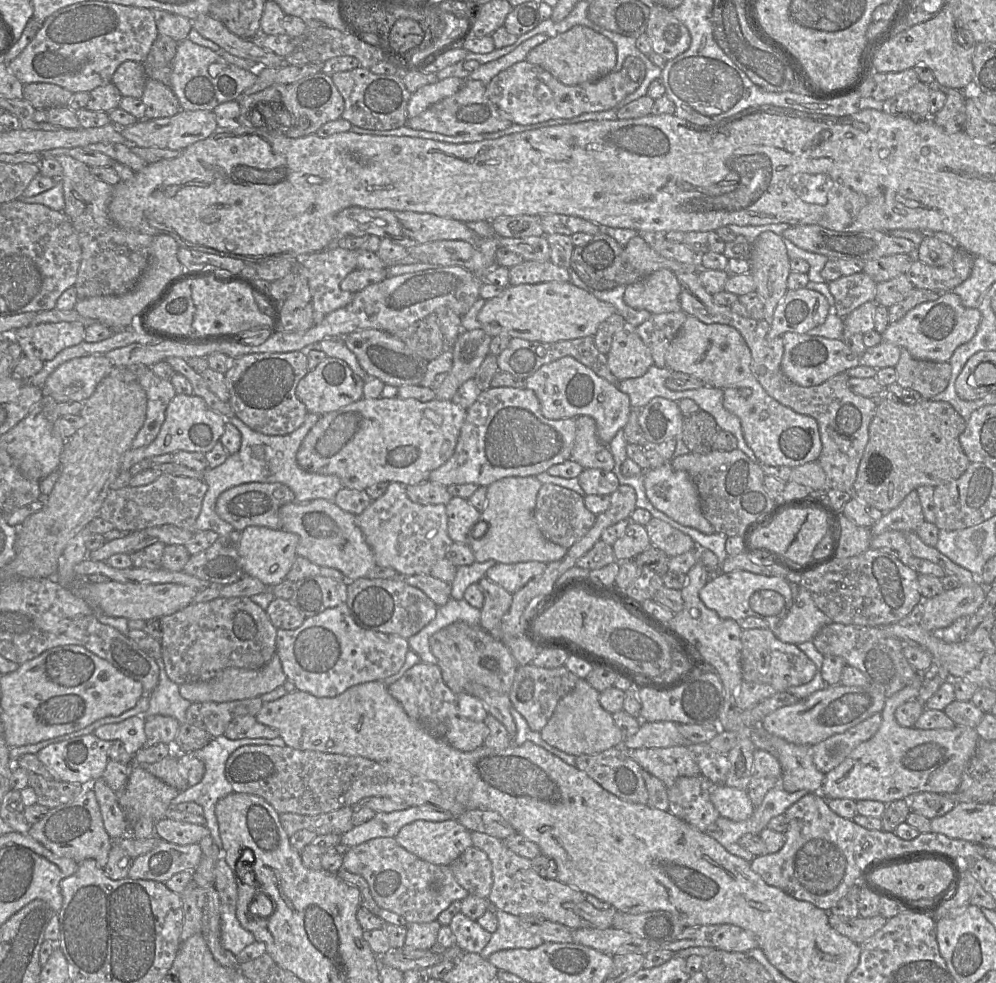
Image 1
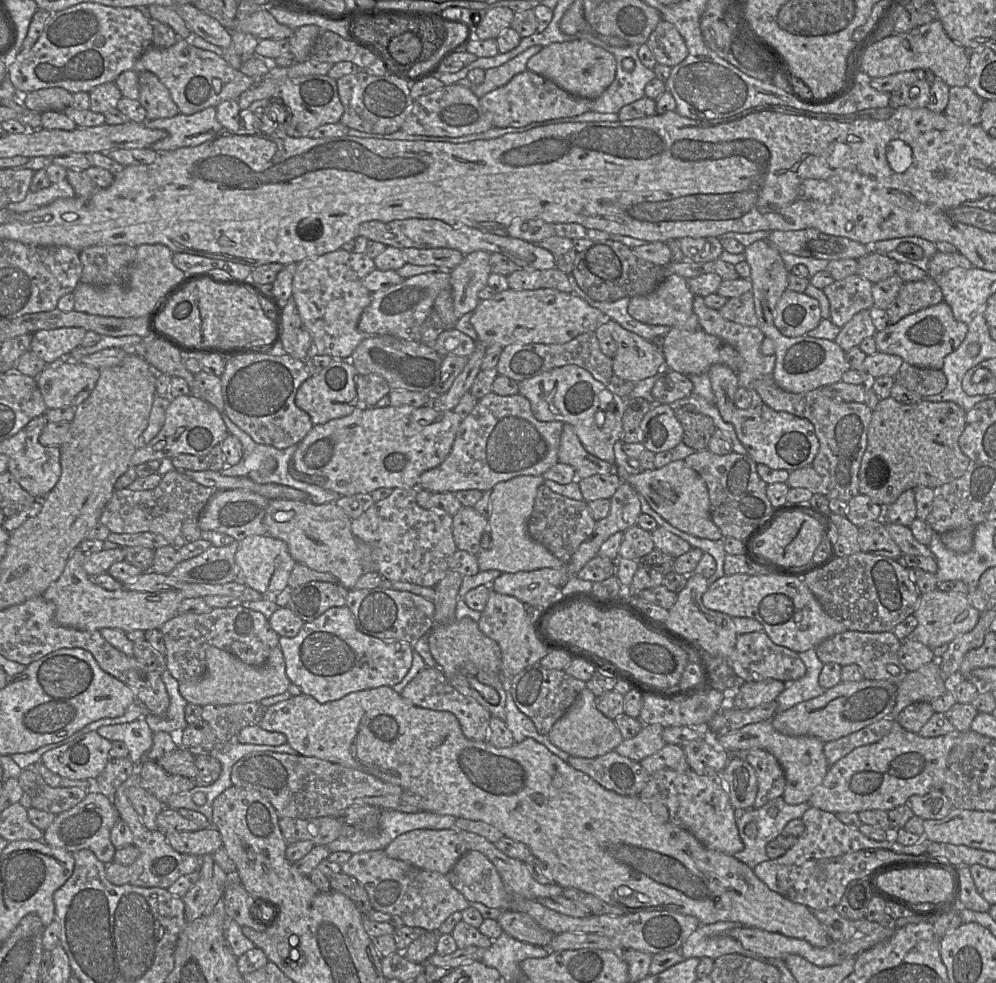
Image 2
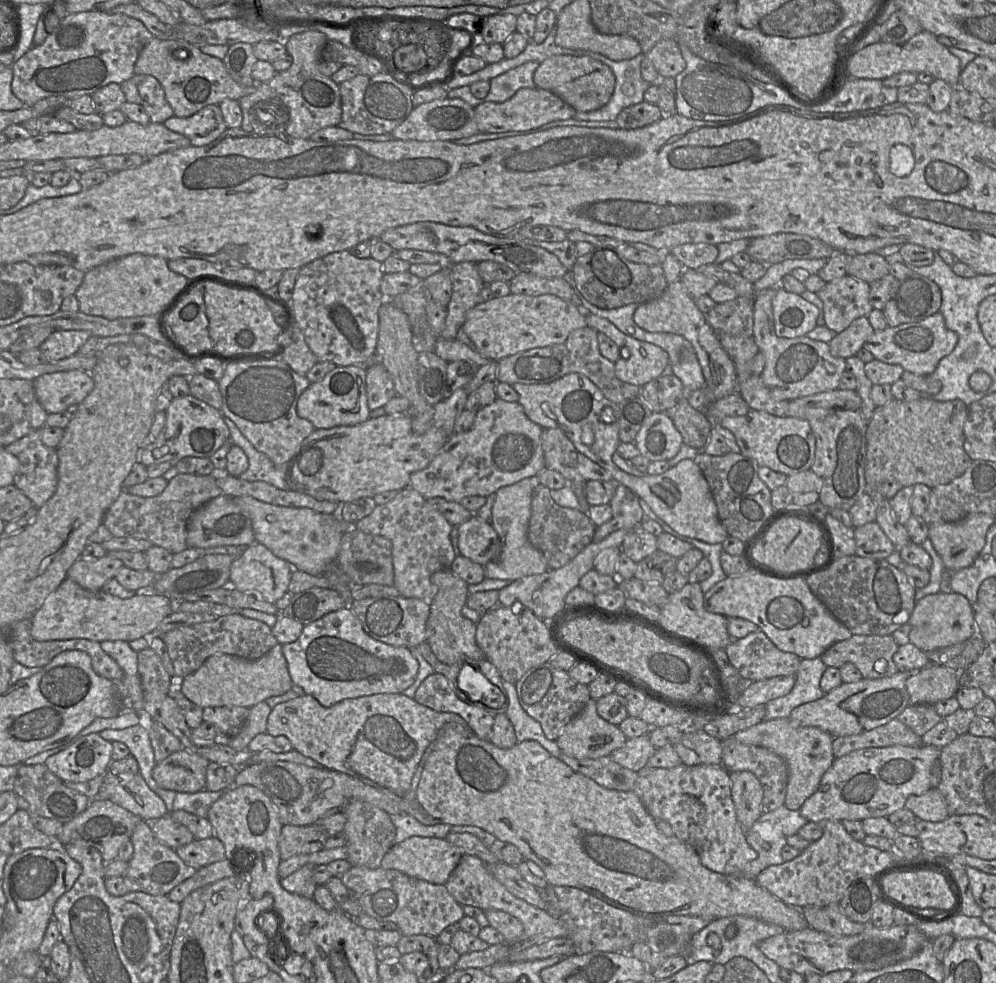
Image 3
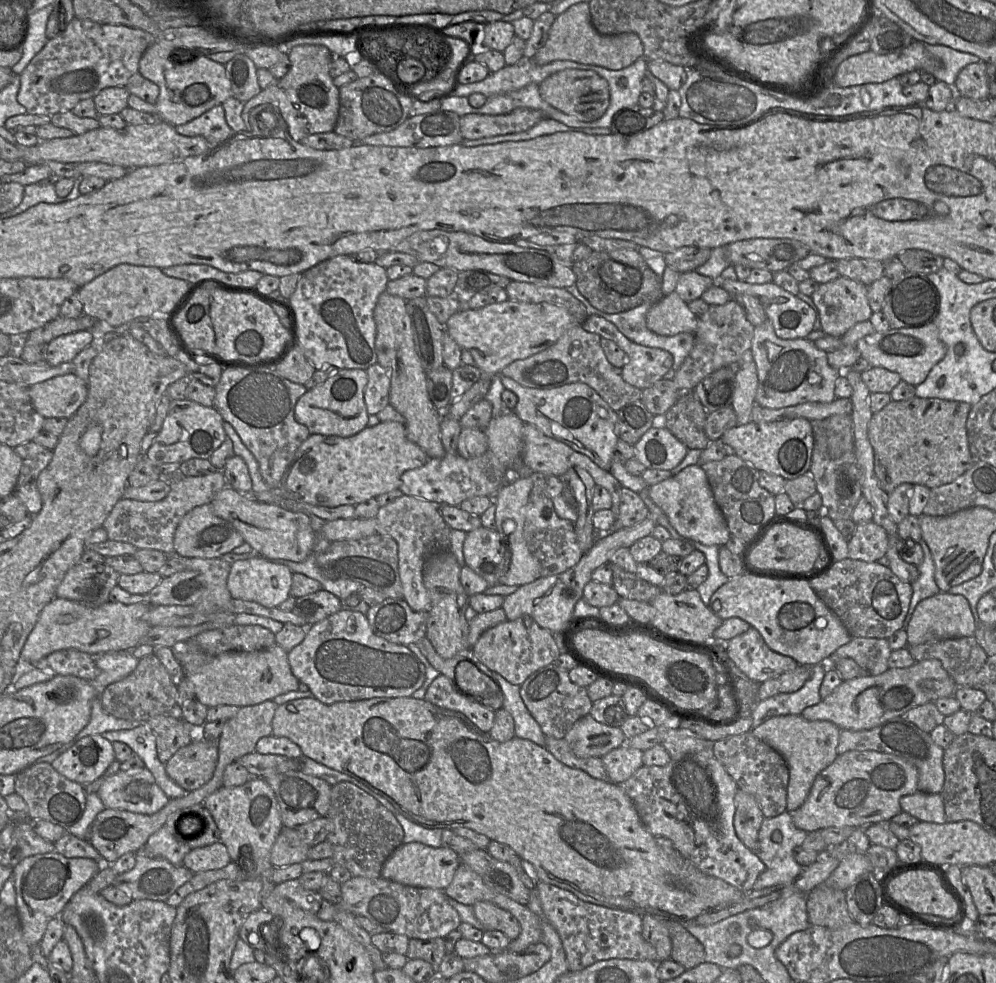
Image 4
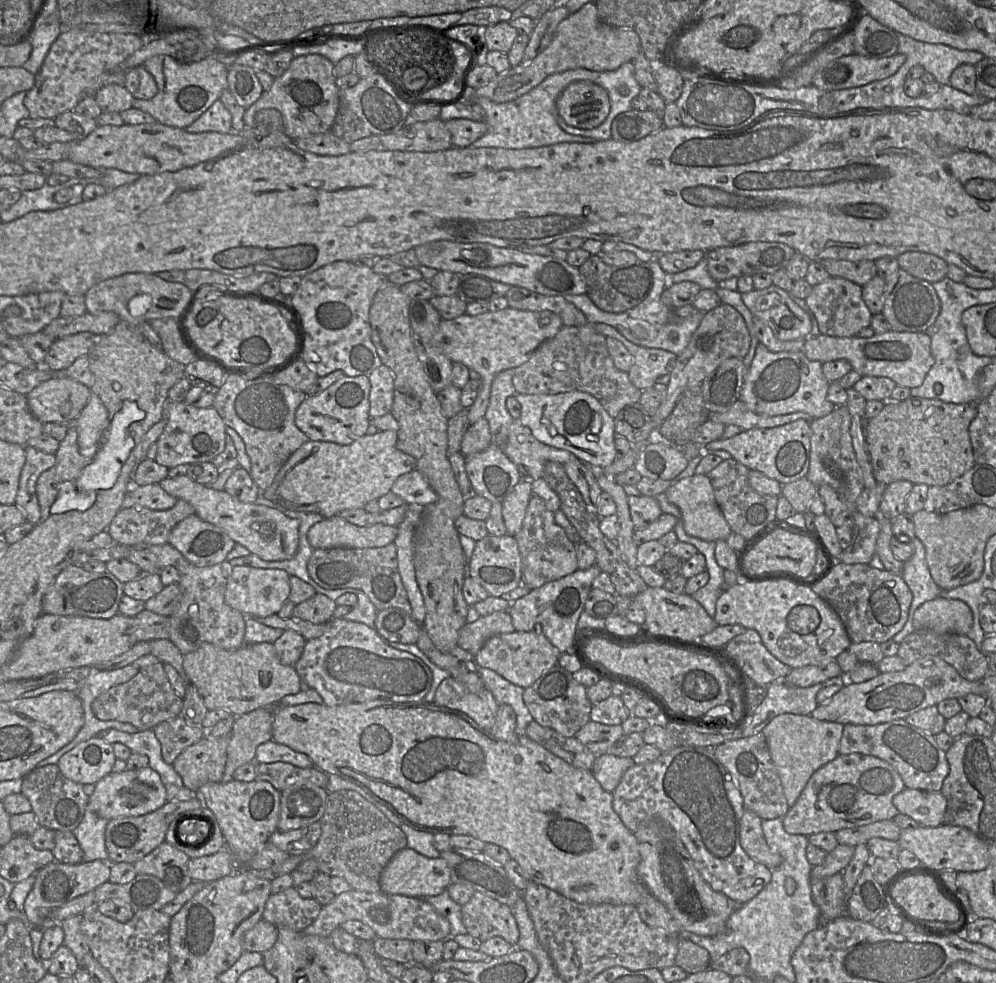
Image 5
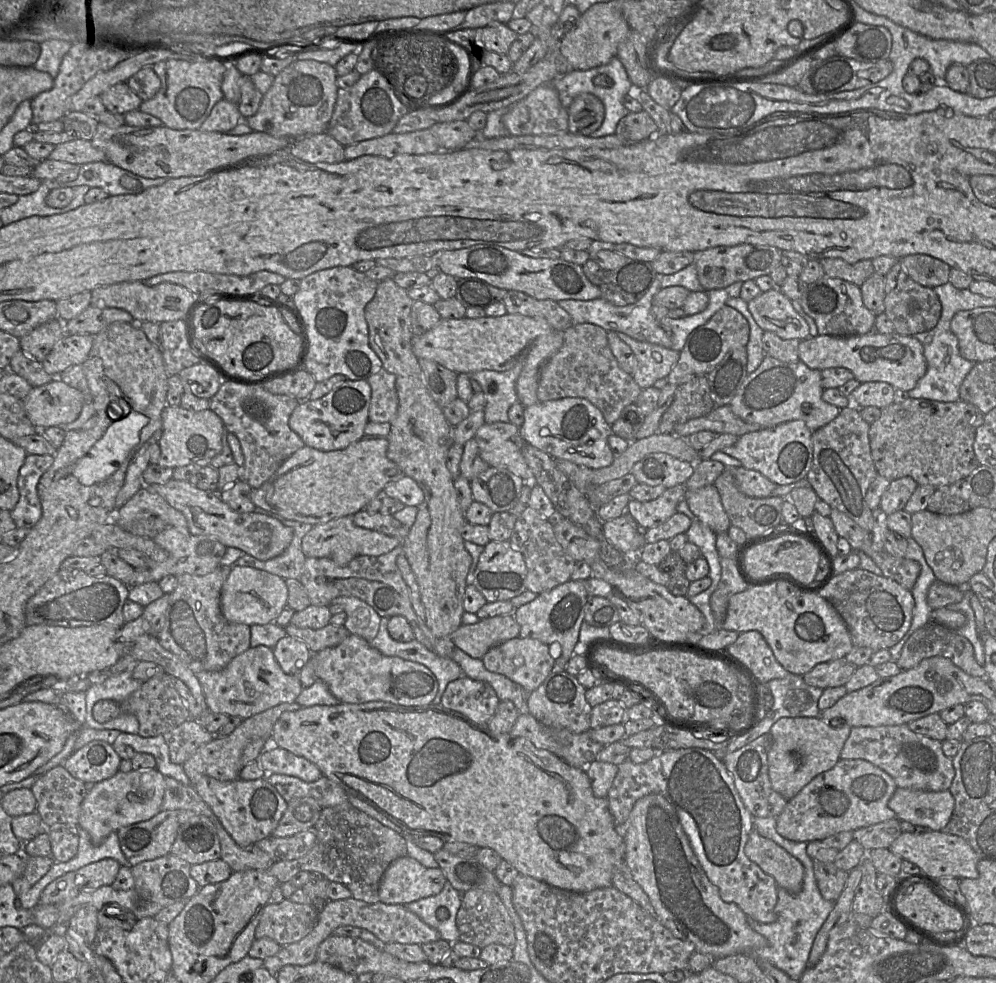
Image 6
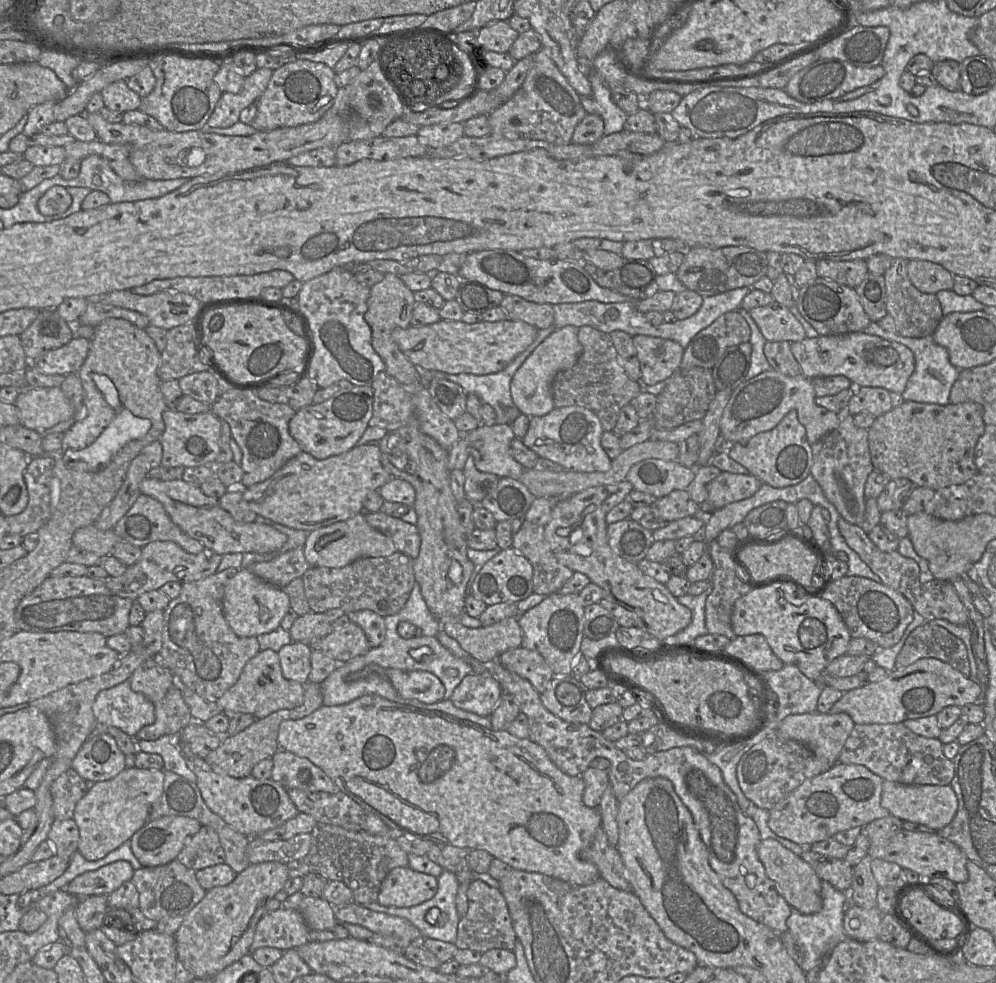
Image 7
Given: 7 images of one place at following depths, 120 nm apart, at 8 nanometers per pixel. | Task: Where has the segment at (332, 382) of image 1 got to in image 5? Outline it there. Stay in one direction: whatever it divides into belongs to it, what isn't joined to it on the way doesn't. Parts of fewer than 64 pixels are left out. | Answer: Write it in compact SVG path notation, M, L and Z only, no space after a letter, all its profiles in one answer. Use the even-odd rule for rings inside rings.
M344 376L316 395L307 395L295 412L295 424L312 441L349 445L366 435L370 424L368 376Z

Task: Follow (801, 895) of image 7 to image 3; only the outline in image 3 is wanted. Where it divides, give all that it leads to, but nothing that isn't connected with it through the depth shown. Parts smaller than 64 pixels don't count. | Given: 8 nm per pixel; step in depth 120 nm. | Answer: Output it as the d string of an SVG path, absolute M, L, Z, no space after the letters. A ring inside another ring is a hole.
M749 771L731 772L729 777L737 819L746 831L762 814L763 788L757 777Z

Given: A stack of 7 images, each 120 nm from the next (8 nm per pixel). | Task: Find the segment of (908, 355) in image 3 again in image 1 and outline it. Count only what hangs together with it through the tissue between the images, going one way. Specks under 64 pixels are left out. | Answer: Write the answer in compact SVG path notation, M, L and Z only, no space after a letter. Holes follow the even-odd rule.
M953 291L944 292L936 300L921 303L897 322L890 323L881 334L882 341L905 348L915 359L949 362L954 351L973 338L980 321L979 310L963 306Z

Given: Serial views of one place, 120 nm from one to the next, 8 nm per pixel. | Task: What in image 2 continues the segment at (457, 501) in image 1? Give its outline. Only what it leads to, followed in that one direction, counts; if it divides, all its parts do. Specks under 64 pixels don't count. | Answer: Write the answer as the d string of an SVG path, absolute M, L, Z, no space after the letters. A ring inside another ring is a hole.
M462 506L452 516L452 535L456 547L475 556L491 543L488 520L473 507Z

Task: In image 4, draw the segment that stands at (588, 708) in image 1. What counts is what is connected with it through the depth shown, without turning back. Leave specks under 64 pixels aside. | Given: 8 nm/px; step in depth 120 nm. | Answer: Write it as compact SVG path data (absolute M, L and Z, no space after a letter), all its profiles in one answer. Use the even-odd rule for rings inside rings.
M590 714L577 720L565 734L572 752L580 758L600 757L624 745L626 737L620 727L597 722Z

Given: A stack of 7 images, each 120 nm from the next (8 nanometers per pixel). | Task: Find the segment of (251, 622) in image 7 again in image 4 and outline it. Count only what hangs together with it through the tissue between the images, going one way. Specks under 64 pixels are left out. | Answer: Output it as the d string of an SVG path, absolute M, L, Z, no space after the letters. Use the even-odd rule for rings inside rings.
M255 555L231 563L227 588L233 599L273 608L290 596L292 575L288 566Z

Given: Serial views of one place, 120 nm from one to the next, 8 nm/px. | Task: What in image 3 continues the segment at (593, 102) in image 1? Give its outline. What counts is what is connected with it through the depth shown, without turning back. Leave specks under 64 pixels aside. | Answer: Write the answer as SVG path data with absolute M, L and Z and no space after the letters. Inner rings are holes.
M521 88L505 102L483 102L474 107L475 121L480 133L500 133L530 130L555 120L568 120L576 111L556 94L541 89Z

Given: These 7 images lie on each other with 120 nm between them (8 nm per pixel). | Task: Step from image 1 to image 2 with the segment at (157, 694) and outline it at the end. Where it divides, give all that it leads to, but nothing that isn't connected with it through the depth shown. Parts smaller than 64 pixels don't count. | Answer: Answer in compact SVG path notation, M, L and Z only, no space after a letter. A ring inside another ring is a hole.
M168 669L161 676L170 699L166 717L160 718L148 713L145 720L154 733L163 731L171 735L178 735L187 726L185 707L188 702L181 696L179 682L170 674Z

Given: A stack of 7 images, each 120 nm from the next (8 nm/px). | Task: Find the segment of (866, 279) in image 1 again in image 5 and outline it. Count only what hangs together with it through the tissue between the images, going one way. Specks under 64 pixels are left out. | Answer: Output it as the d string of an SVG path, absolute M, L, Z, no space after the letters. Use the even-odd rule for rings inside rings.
M830 276L812 287L805 301L814 314L822 335L835 337L857 336L859 331L870 326L873 314L862 298L862 287L842 277Z

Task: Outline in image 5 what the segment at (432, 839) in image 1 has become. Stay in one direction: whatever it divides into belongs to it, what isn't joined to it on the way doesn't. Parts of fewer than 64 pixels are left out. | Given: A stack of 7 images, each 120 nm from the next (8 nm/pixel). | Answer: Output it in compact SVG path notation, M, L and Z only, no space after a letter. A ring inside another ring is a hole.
M408 847L398 851L380 875L380 889L386 894L426 898L441 894L451 883L450 870L441 858L429 858Z

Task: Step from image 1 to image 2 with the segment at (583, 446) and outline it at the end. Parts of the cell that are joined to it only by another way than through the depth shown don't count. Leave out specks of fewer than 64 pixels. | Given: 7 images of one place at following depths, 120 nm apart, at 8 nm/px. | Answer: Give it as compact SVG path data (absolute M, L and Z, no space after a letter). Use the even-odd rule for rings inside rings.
M570 424L563 425L558 462L572 466L575 470L576 480L598 474L609 475L614 472L614 466L585 450L574 427Z

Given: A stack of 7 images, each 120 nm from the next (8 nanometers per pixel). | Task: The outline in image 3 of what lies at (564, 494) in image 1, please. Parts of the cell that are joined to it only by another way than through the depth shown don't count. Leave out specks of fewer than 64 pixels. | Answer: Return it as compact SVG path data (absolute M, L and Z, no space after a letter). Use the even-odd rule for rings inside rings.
M542 484L534 489L528 539L535 548L543 553L549 569L561 568L571 561L592 542L595 529L596 526L587 512L558 505L553 500L550 489Z

